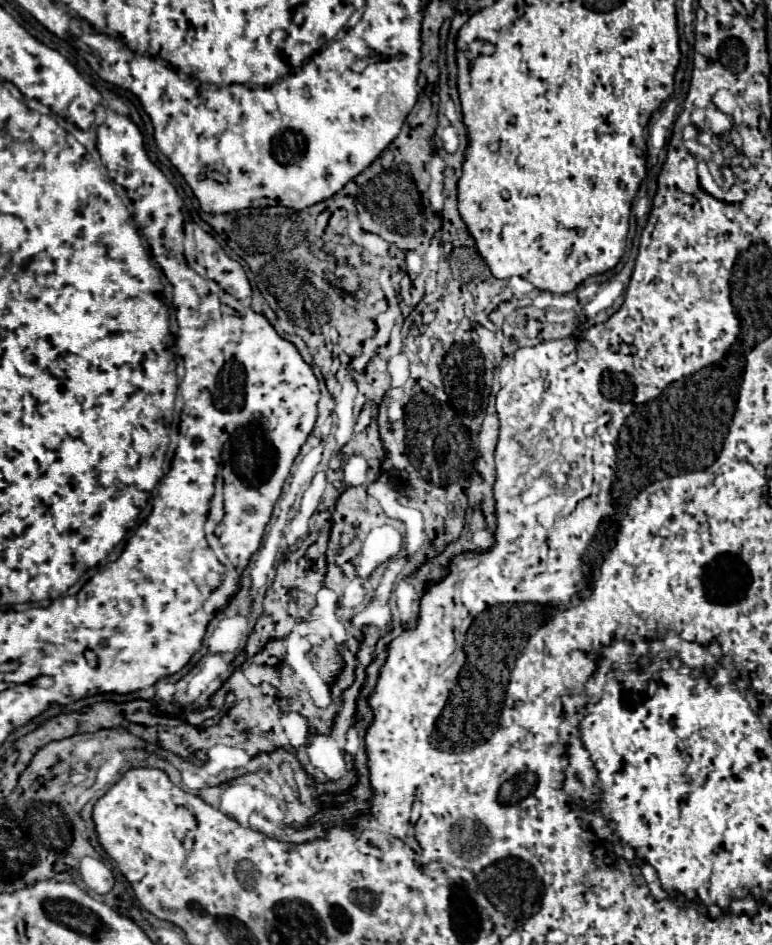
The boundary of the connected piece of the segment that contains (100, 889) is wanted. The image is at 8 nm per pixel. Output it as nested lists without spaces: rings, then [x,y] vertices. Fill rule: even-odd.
[[[83,858],[81,866],[79,866],[81,878],[87,884],[87,888],[95,894],[107,894],[113,888],[113,872],[99,860],[95,858]]]

